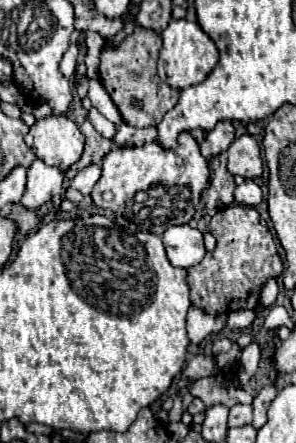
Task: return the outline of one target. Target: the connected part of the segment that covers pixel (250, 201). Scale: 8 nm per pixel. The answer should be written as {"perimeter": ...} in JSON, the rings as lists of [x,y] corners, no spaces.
{"perimeter":[[[244,180],[234,190],[234,202],[242,206],[258,206],[262,202],[262,190],[252,180]]]}

